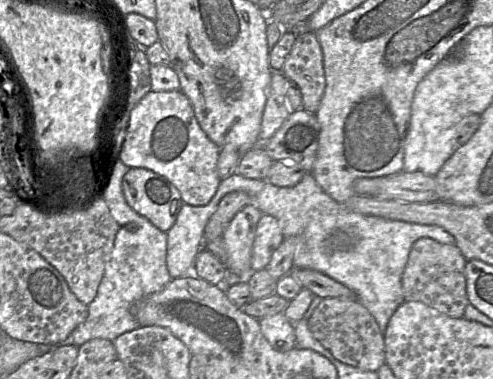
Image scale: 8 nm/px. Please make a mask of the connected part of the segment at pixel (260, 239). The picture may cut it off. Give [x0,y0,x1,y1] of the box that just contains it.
[251,214,284,269]

